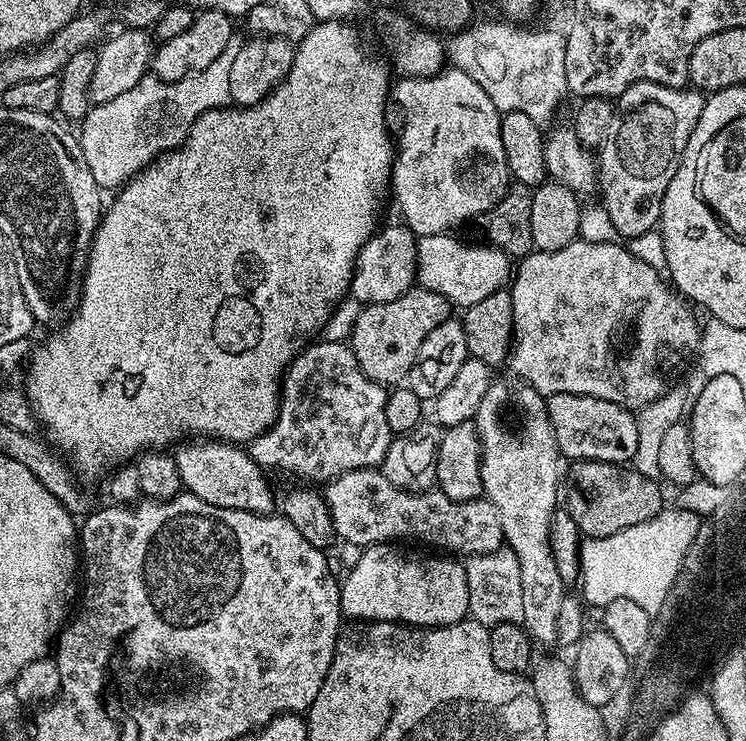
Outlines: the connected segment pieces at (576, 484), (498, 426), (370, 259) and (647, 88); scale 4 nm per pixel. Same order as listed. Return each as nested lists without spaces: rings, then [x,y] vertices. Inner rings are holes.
[[[578,460],[571,465],[572,468],[566,472],[566,492],[568,488],[568,504],[566,510],[570,518],[580,527],[585,537],[597,540],[606,538],[610,534],[618,534],[630,526],[638,526],[650,518],[654,518],[661,512],[660,488],[648,476],[635,472],[632,466],[621,466],[618,464],[607,464],[601,460]]]
[[[519,378],[493,379],[484,391],[482,406],[474,417],[476,433],[480,436],[480,477],[482,496],[489,500],[502,522],[504,544],[516,556],[522,578],[522,608],[520,622],[529,637],[537,645],[556,644],[559,641],[558,620],[564,613],[564,588],[566,582],[558,574],[558,566],[552,553],[552,515],[558,511],[556,491],[562,488],[562,457],[554,438],[554,426],[550,426],[545,397],[535,392]]]
[[[407,225],[388,226],[379,229],[363,244],[355,260],[355,270],[352,271],[349,293],[361,305],[390,302],[415,285],[417,237],[407,228]]]
[[[639,80],[628,85],[615,101],[616,113],[610,122],[610,134],[598,149],[598,196],[604,199],[603,210],[609,216],[611,231],[617,237],[637,238],[659,225],[662,202],[670,186],[670,178],[674,178],[678,170],[686,142],[690,142],[690,134],[704,109],[705,99],[705,93],[691,86],[670,88],[658,82]]]

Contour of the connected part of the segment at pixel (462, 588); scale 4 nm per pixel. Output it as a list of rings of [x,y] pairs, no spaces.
[[[395,543],[370,544],[352,564],[348,577],[343,577],[340,585],[340,610],[352,622],[390,622],[391,624],[411,624],[417,628],[441,628],[456,624],[469,615],[468,583],[466,570],[459,559],[444,554],[419,556],[407,552],[407,547]]]

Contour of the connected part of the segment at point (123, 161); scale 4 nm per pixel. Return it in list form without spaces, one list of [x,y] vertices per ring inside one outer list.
[[[241,43],[227,44],[205,70],[172,83],[150,74],[140,79],[133,89],[118,94],[113,101],[89,107],[80,122],[82,128],[78,131],[78,143],[86,166],[101,189],[121,187],[161,153],[179,148],[188,139],[193,122],[202,113],[231,103],[231,66],[240,49]]]

